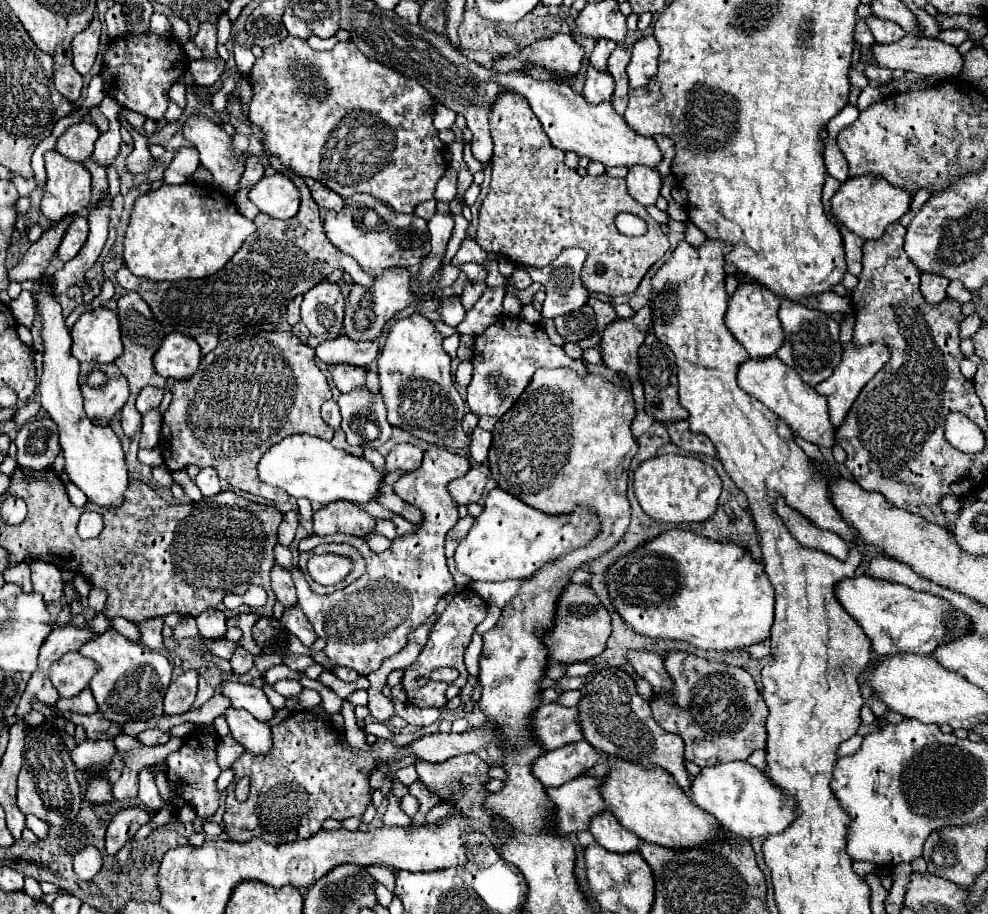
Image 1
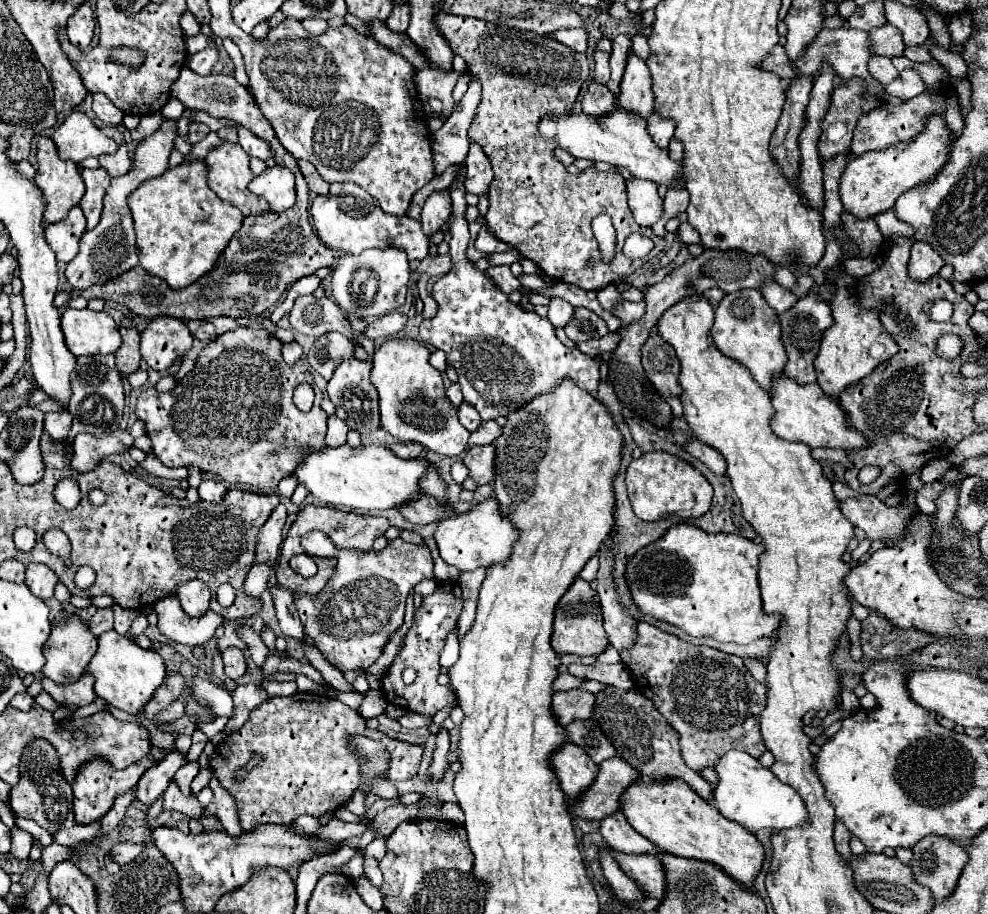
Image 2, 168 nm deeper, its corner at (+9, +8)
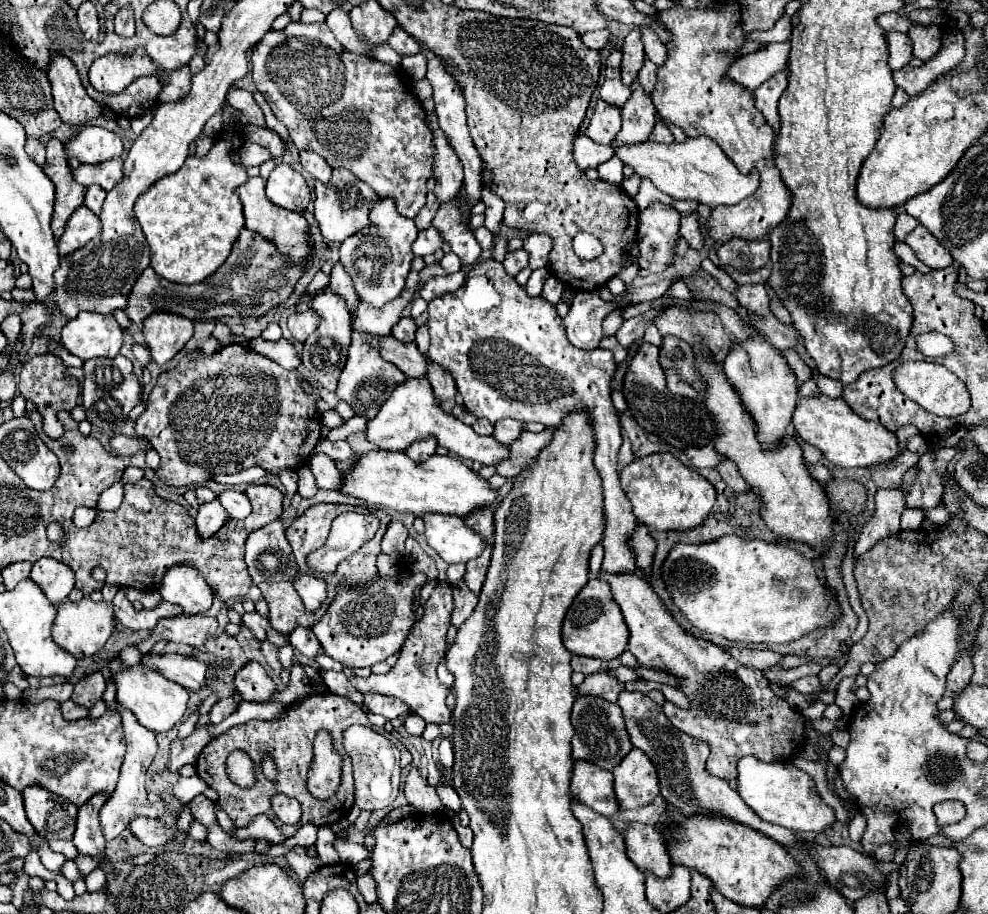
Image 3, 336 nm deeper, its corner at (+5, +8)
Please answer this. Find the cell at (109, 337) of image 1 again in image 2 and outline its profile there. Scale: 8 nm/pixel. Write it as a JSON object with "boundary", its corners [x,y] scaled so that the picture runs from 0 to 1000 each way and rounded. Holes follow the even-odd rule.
{"boundary":[[[67,338],[63,362],[69,382],[79,388],[109,388],[121,380],[121,364],[107,340]]]}

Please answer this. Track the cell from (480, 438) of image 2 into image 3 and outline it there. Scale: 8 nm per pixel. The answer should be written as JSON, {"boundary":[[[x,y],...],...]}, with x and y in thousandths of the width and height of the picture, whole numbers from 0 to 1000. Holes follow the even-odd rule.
{"boundary":[[[508,458],[504,461],[504,465],[500,465],[500,480],[506,485],[516,487],[516,482],[522,482],[530,472],[530,463],[528,461],[520,461],[520,458]]]}

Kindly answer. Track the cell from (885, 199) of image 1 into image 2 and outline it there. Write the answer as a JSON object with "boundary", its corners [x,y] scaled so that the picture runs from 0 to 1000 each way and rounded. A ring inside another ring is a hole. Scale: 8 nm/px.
{"boundary":[[[943,126],[937,135],[937,141],[925,152],[895,165],[881,165],[872,167],[858,176],[852,194],[850,194],[850,220],[858,233],[868,240],[883,240],[885,235],[899,231],[905,226],[907,218],[923,207],[925,202],[941,198],[955,178],[960,176],[960,156],[962,156],[962,141],[955,135],[953,126]]]}

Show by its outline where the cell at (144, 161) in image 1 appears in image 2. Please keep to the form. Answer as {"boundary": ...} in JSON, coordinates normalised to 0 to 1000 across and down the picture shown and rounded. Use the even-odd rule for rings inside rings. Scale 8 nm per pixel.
{"boundary":[[[126,159],[117,167],[101,172],[101,183],[105,183],[113,194],[128,191],[132,187],[132,181],[134,181],[134,174],[132,174],[132,170],[130,170]]]}

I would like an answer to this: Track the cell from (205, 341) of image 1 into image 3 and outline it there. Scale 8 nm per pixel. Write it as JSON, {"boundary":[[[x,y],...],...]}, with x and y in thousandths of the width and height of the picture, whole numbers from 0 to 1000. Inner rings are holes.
{"boundary":[[[221,353],[221,356],[219,356],[219,360],[217,360],[217,369],[219,369],[225,377],[231,377],[231,375],[235,375],[235,373],[237,373],[237,362],[235,362],[233,358],[229,358],[229,356]]]}

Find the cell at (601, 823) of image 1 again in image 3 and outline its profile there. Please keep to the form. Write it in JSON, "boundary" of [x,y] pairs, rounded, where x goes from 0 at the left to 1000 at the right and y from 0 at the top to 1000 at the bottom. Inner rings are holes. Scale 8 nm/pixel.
{"boundary":[[[638,903],[632,918],[636,938],[648,953],[656,953],[666,962],[678,960],[680,942],[670,911],[656,903]]]}

